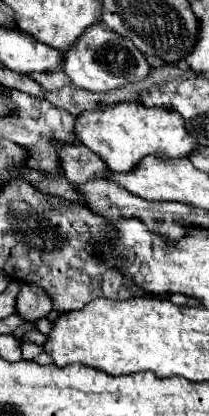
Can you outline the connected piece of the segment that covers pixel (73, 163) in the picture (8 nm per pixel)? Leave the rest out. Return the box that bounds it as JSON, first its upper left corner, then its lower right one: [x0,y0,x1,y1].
[59,144,107,186]

